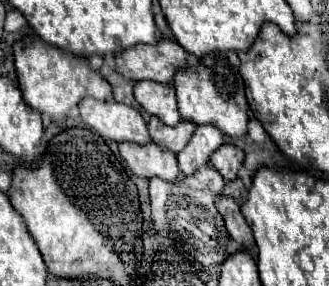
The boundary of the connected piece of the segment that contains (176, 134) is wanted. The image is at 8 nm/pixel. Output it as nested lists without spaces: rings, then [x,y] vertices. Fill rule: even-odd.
[[[152,117],[150,123],[148,123],[148,129],[150,129],[150,137],[154,139],[154,143],[158,143],[160,147],[170,149],[172,153],[178,153],[190,141],[196,125],[192,121],[180,119],[180,123],[176,127],[168,127],[158,117]]]

